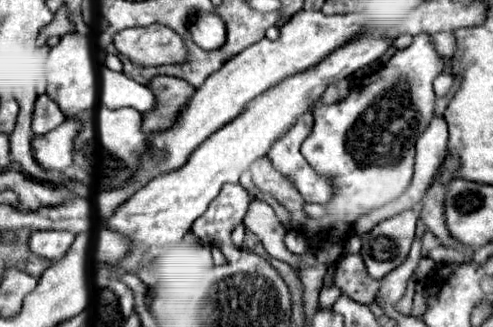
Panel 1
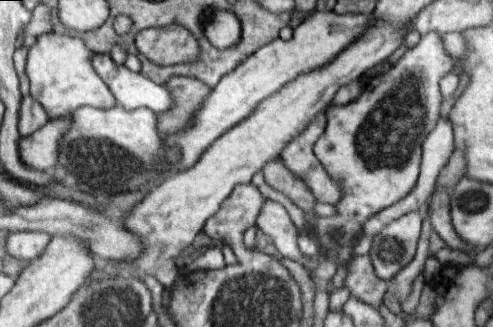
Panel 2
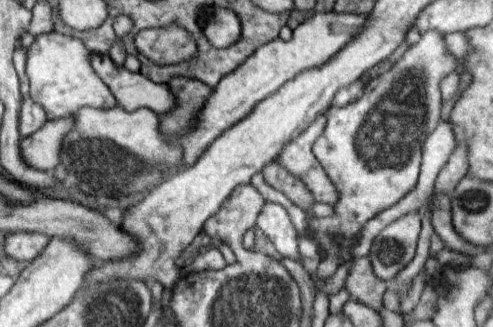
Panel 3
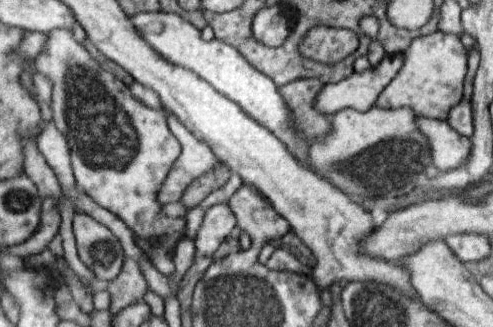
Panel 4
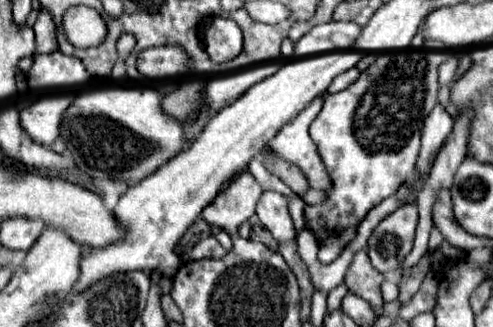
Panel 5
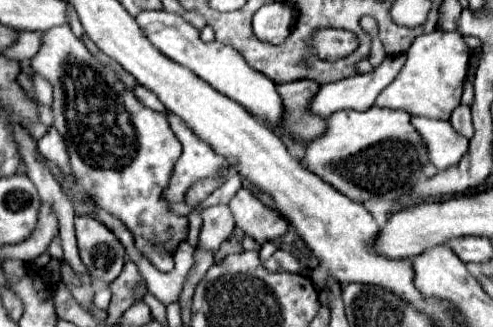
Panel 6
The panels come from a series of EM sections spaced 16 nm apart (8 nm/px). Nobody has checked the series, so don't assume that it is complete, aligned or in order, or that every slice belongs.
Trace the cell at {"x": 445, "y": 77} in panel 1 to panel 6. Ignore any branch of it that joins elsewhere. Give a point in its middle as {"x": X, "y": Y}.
{"x": 45, "y": 95}

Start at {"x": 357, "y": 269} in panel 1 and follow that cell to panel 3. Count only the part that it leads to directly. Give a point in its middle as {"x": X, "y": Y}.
{"x": 361, "y": 284}

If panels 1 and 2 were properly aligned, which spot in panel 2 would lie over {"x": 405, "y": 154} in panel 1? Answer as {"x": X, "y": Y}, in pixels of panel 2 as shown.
{"x": 411, "y": 154}

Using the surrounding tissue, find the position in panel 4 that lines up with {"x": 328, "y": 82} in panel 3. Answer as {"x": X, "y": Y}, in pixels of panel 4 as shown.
{"x": 164, "y": 82}

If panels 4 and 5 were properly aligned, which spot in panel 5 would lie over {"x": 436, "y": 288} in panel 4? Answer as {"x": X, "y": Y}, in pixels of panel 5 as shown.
{"x": 55, "y": 280}

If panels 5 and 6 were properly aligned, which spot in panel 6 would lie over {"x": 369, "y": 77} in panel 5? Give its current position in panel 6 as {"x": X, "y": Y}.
{"x": 121, "y": 94}

